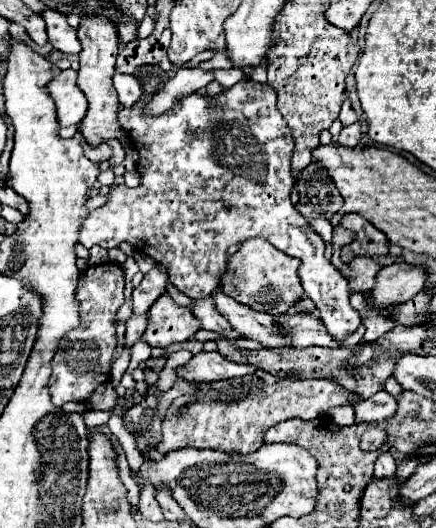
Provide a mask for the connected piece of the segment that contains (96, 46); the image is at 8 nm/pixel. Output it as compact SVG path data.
M83 16L79 24L79 42L83 44L83 52L79 54L79 82L77 86L89 100L89 110L83 122L79 124L81 136L87 140L91 146L99 146L107 140L123 140L123 128L117 122L117 114L121 110L121 102L117 98L117 92L113 88L113 72L115 72L115 60L119 54L119 38L115 24L111 24L105 18L99 16Z

